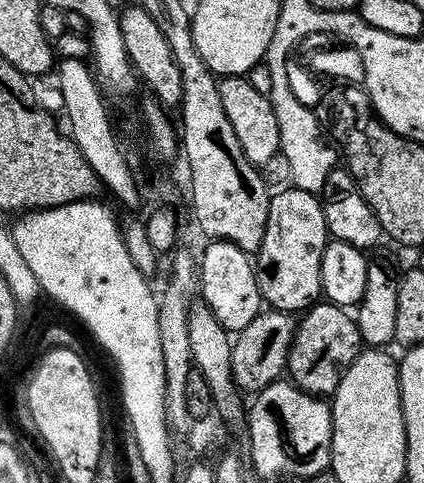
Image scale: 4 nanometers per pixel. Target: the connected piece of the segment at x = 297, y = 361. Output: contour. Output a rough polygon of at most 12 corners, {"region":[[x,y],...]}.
{"region":[[317,302],[299,317],[287,375],[331,397],[362,350],[353,313]]}

